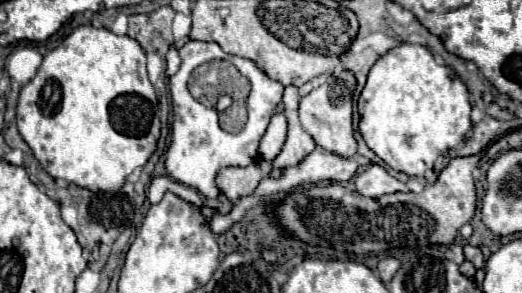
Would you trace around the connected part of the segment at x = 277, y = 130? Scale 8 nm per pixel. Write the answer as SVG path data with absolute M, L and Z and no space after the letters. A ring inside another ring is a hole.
M270 122L266 134L262 136L262 142L260 142L260 156L264 160L272 160L280 154L284 142L286 142L286 124L288 122Z

